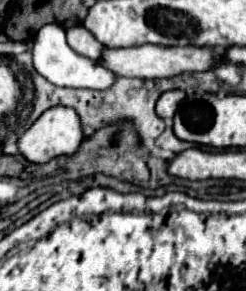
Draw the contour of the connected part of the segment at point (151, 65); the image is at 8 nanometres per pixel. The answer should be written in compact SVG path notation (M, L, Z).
M136 45L136 47L104 47L98 63L112 71L116 77L142 77L142 79L164 79L192 71L206 71L218 61L206 53L206 47L164 47L164 45Z

